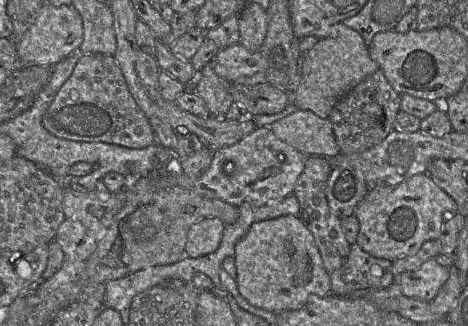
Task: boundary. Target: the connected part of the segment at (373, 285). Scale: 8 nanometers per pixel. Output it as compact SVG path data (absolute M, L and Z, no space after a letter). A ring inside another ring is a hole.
M357 243L351 244L344 264L330 274L331 291L346 297L359 289L385 289L394 282L392 267L393 261L373 257Z

